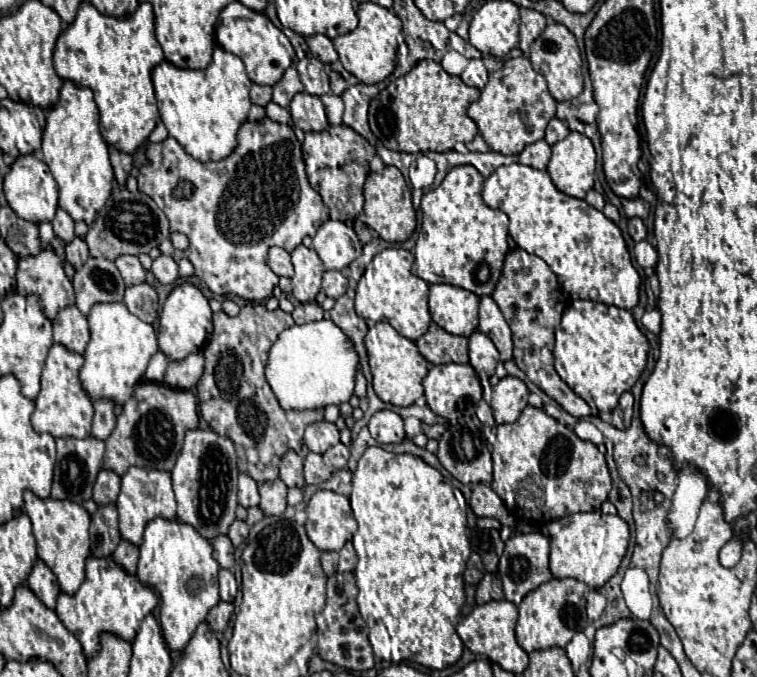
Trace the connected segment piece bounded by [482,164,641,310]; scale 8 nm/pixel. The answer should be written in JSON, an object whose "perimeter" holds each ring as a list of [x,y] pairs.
{"perimeter":[[[523,164],[501,166],[485,180],[482,198],[489,207],[495,206],[509,216],[511,238],[519,248],[545,260],[569,298],[613,304],[625,310],[637,306],[641,278],[631,264],[621,230],[585,200],[559,192],[547,172]]]}

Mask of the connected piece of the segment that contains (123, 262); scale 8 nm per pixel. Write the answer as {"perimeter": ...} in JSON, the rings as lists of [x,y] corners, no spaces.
{"perimeter":[[[123,254],[115,260],[121,276],[123,276],[123,282],[125,286],[131,286],[131,284],[137,284],[137,282],[143,282],[145,280],[145,268],[141,266],[141,262],[137,260],[137,256],[131,256],[131,254]]]}

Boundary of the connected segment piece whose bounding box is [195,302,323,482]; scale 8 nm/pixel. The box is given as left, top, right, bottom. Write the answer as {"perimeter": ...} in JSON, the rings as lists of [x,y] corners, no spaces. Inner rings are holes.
{"perimeter":[[[247,302],[241,312],[237,316],[227,316],[223,310],[213,314],[213,334],[207,342],[207,346],[203,348],[205,354],[205,372],[201,376],[201,380],[197,382],[197,398],[199,398],[199,410],[203,410],[203,418],[205,422],[221,436],[227,436],[233,440],[235,450],[237,450],[237,460],[239,460],[239,470],[249,474],[253,480],[257,482],[267,482],[267,480],[275,480],[279,478],[279,462],[281,456],[285,454],[285,450],[297,450],[301,452],[303,446],[303,432],[311,422],[319,422],[323,420],[323,408],[317,410],[285,410],[281,408],[281,404],[277,402],[267,378],[265,378],[265,368],[267,368],[267,356],[271,346],[275,344],[275,340],[279,338],[279,334],[287,328],[291,328],[295,322],[291,318],[291,314],[283,312],[283,310],[275,310],[269,312],[261,302]],[[255,446],[259,450],[259,464],[253,466],[247,462],[245,458],[245,450]]]}

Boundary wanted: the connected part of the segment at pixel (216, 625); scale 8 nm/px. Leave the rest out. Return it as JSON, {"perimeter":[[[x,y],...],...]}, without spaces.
{"perimeter":[[[219,602],[217,606],[213,606],[209,610],[209,616],[207,616],[207,624],[213,628],[213,630],[225,630],[229,618],[233,614],[233,604],[231,602]]]}

